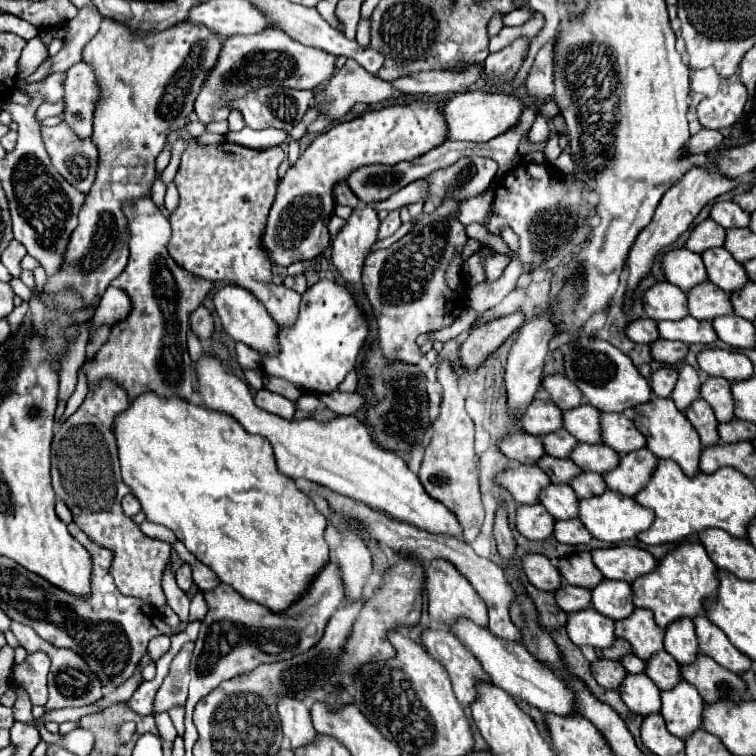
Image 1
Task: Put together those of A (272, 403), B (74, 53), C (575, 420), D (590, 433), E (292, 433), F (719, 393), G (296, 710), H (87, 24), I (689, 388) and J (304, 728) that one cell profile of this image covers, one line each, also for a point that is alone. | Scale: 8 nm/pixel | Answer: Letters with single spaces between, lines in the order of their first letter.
A
B H
C D
E
F
G J
I

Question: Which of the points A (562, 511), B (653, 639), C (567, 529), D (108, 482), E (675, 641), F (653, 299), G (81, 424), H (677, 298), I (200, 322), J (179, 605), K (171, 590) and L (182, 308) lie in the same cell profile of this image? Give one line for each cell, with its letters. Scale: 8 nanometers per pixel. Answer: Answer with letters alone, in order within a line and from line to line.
A
B
C
D G
E
F H
I
J K
L

